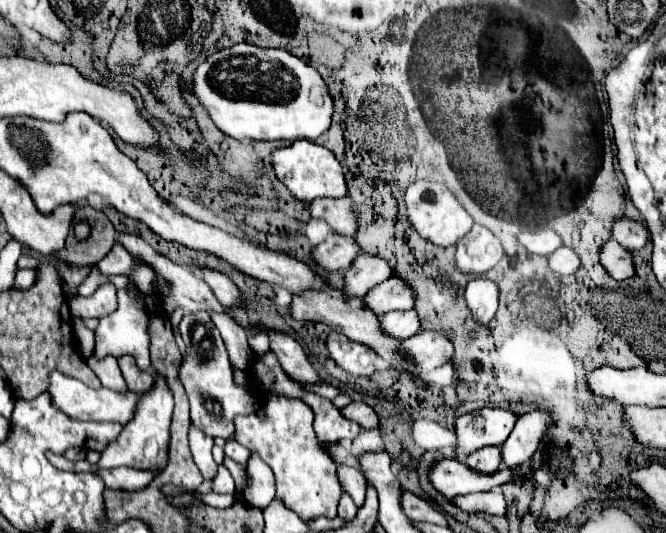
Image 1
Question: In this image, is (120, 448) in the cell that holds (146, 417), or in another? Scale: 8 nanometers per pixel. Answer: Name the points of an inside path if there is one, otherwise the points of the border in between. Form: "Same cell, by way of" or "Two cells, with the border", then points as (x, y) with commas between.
Same cell, by way of (129, 449)

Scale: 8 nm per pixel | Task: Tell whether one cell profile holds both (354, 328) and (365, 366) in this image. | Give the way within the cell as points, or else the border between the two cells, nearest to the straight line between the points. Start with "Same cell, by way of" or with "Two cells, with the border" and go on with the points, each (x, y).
Two cells, with the border (331, 331), (339, 332), (340, 334), (347, 336), (350, 340), (353, 340), (354, 342), (361, 342), (362, 344), (369, 346), (380, 357), (380, 360)

